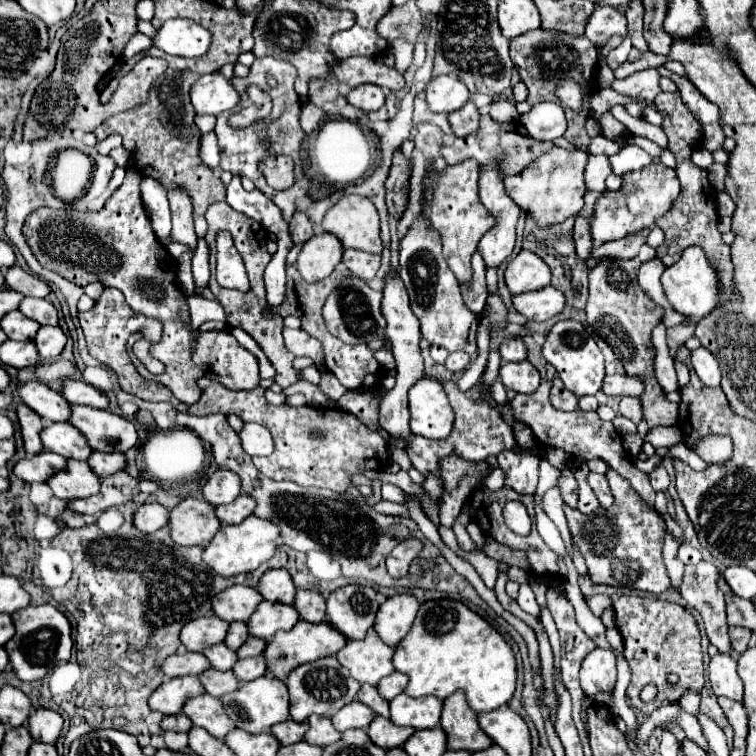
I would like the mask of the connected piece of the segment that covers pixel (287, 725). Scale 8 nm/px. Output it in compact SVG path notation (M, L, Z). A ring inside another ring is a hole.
M284 721L284 723L278 723L272 727L272 733L276 735L276 739L282 743L282 745L292 745L292 743L298 743L304 739L304 733L308 731L308 721L304 723L296 723L296 721Z

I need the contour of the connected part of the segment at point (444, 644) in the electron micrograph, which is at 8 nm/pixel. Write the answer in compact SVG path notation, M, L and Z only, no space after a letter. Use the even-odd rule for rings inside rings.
M434 599L420 605L410 633L396 645L394 653L396 671L410 677L406 687L410 697L436 695L446 699L462 689L476 713L494 711L512 699L518 679L514 651L488 621L474 611L470 615L470 611L456 599Z

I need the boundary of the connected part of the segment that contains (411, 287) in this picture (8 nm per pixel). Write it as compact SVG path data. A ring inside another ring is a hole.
M418 217L408 229L406 237L400 241L400 265L400 279L410 295L410 307L420 319L422 337L432 345L448 349L450 353L458 349L476 353L476 329L480 323L478 315L466 307L458 279L442 257L442 239L428 219Z

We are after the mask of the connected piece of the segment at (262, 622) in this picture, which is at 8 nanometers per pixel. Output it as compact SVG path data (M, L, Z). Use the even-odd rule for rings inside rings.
M262 601L254 615L248 621L250 633L262 639L270 639L276 635L280 629L292 629L298 623L300 615L294 609L294 605L284 605L284 603L270 603Z

